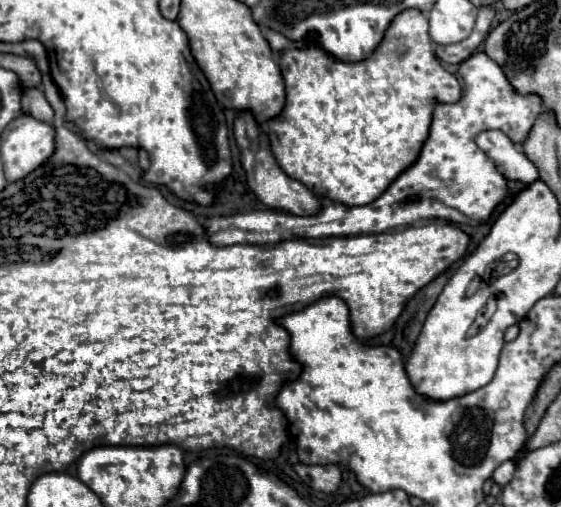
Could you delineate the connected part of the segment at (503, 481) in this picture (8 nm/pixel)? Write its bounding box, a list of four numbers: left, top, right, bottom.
[491,461,515,487]

